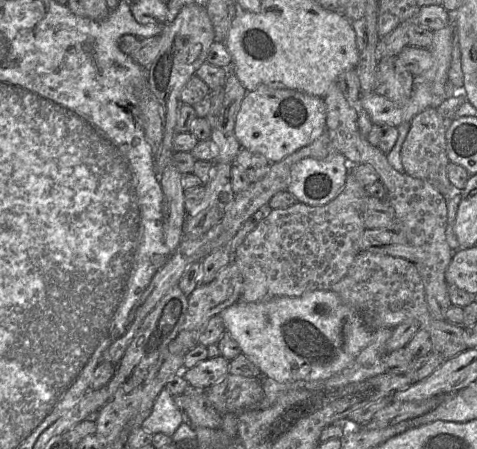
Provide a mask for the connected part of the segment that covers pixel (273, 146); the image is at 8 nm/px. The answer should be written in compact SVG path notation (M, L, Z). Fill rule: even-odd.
M264 84L246 93L235 124L235 136L241 148L262 154L270 163L279 162L311 144L326 130L323 98L296 90L275 89Z

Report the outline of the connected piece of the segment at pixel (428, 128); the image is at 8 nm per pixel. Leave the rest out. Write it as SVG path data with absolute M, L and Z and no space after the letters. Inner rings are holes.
M427 108L418 113L410 121L410 129L401 148L401 161L404 173L429 182L447 201L460 194L447 177L449 159L446 151L446 126L444 118L436 108Z

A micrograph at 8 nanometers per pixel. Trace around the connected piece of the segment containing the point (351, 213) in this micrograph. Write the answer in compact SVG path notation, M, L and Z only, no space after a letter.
M348 172L345 186L332 201L321 206L308 206L296 202L285 209L274 209L250 232L232 255L232 262L243 277L240 301L245 303L266 302L277 297L298 297L309 291L329 291L348 272L360 252L360 239L366 229L362 211L365 188Z

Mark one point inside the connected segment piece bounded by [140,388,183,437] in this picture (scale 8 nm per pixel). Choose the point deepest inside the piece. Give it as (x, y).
(165, 417)

